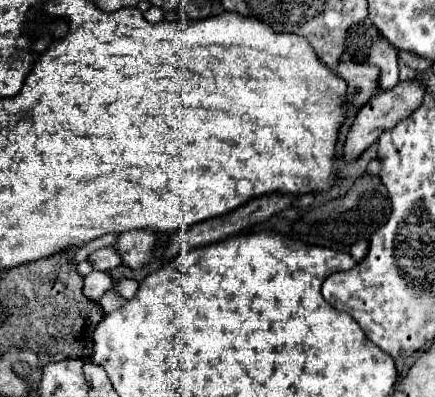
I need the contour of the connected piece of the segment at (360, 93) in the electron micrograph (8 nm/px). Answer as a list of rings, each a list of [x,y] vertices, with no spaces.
[[[353,60],[341,62],[335,72],[339,74],[339,78],[343,78],[347,82],[347,92],[345,92],[345,100],[347,100],[347,110],[351,106],[361,108],[373,94],[375,94],[375,84],[377,84],[377,76],[379,76],[379,68],[371,66],[371,64],[357,64]]]

